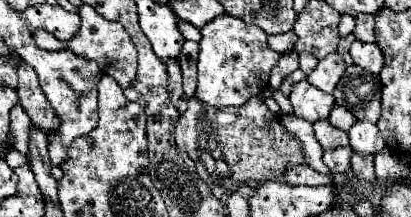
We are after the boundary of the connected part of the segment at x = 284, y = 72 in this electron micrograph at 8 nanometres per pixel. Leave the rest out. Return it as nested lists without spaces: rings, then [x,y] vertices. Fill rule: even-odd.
[[[294,50],[282,54],[280,62],[272,68],[272,74],[270,74],[270,86],[272,86],[272,90],[280,90],[282,80],[284,80],[288,74],[292,74],[296,68],[298,68],[298,54],[296,54]]]

